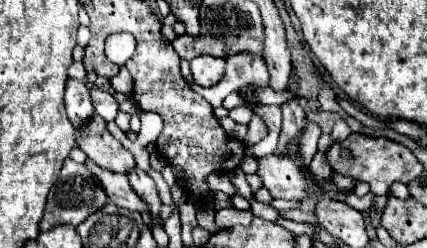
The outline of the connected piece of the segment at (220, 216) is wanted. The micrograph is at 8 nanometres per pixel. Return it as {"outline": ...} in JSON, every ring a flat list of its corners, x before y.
{"outline":[[224,208,215,212,216,226,220,229,235,225,248,226,252,220,252,211,242,211,234,208]]}

